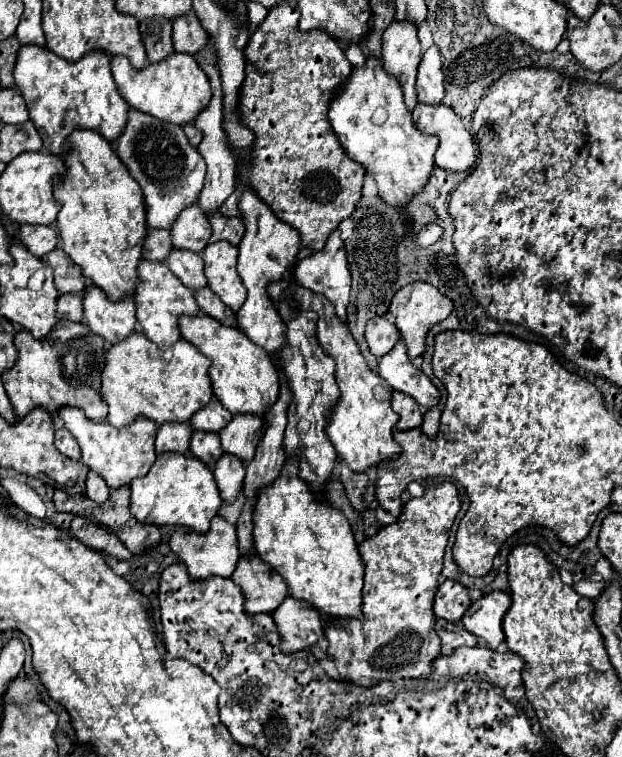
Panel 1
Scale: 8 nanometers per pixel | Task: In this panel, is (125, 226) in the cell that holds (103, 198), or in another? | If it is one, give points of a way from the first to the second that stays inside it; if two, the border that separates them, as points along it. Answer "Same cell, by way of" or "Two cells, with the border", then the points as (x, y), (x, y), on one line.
Same cell, by way of (120, 214), (118, 224)

